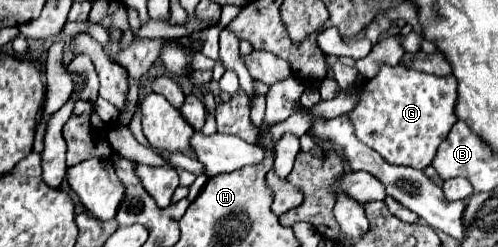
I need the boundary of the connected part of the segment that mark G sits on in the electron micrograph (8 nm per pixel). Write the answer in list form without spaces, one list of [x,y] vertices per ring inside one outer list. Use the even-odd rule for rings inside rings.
[[[380,66],[378,76],[364,82],[360,98],[348,118],[360,142],[376,150],[388,164],[426,168],[430,166],[440,142],[456,124],[456,78],[430,76],[404,66]]]

